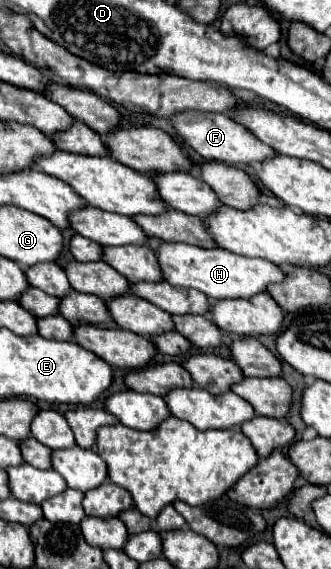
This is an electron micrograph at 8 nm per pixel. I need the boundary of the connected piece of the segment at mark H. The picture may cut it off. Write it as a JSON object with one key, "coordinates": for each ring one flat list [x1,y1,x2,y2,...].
{"coordinates":[[162,243,158,249,158,261,164,269,164,279,170,285,198,289,210,299,250,299,266,291,270,283,286,279,286,273,268,261,240,257,226,249,202,249,186,243]]}

